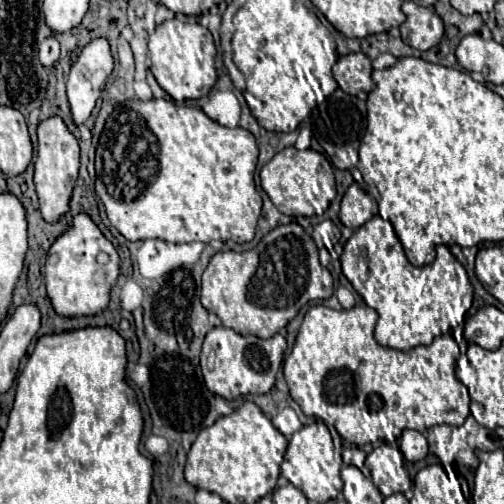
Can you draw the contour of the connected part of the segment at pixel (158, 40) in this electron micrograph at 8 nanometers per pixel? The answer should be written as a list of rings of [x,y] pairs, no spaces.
[[[183,18],[165,20],[163,24],[157,26],[153,36],[149,38],[151,72],[157,78],[159,86],[175,102],[195,100],[209,94],[211,86],[217,80],[215,56],[217,56],[217,48],[215,48],[211,32],[197,22],[187,22]]]

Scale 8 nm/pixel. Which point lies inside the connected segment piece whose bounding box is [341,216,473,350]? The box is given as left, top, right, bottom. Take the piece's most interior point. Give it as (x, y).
(415, 304)

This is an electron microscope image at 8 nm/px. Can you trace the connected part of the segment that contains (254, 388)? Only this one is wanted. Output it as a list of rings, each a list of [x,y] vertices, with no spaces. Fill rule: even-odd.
[[[215,326],[207,332],[201,350],[201,372],[207,388],[225,400],[235,400],[245,394],[265,394],[275,384],[275,374],[283,362],[287,342],[283,334],[275,334],[267,340],[259,336],[241,336],[227,326]]]

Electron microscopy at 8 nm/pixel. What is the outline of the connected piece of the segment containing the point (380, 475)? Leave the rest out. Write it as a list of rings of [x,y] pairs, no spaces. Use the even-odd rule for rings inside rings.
[[[383,444],[375,448],[367,456],[365,466],[371,472],[373,484],[379,488],[383,496],[407,492],[412,487],[412,480],[405,468],[405,458],[397,446]]]

